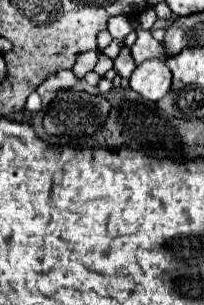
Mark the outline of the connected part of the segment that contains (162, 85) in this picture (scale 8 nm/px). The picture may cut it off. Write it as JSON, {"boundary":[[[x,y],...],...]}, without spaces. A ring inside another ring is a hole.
{"boundary":[[[145,60],[133,70],[129,86],[145,100],[157,102],[171,88],[171,72],[163,60]]]}

